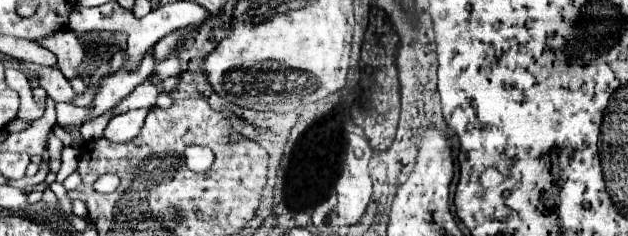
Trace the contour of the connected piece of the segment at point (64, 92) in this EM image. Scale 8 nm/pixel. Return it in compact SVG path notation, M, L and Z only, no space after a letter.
M24 63L26 69L30 69L32 73L36 73L40 77L40 85L46 89L46 93L54 99L54 101L62 101L62 103L72 103L72 99L76 97L74 89L70 87L68 79L62 77L60 69L50 69L50 67L40 67L40 65L32 65L32 63Z

